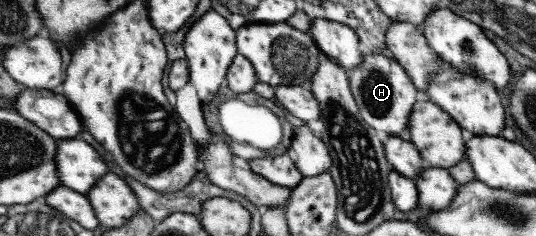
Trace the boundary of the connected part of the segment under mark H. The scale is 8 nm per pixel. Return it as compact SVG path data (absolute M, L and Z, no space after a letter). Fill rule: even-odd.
M375 52L362 55L362 60L347 73L349 73L348 86L362 120L382 136L399 136L404 140L408 140L409 136L406 129L409 112L416 102L416 89L405 70L395 60Z

